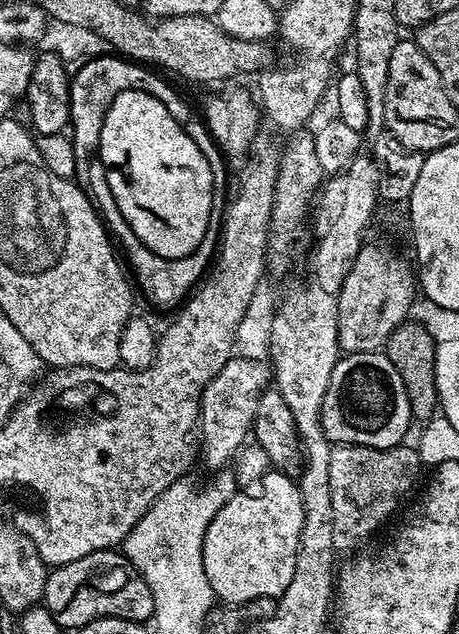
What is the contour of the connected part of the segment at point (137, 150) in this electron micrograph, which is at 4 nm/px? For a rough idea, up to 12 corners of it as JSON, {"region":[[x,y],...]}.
{"region":[[124,90],[97,159],[158,256],[206,239],[214,175],[162,97]]}

